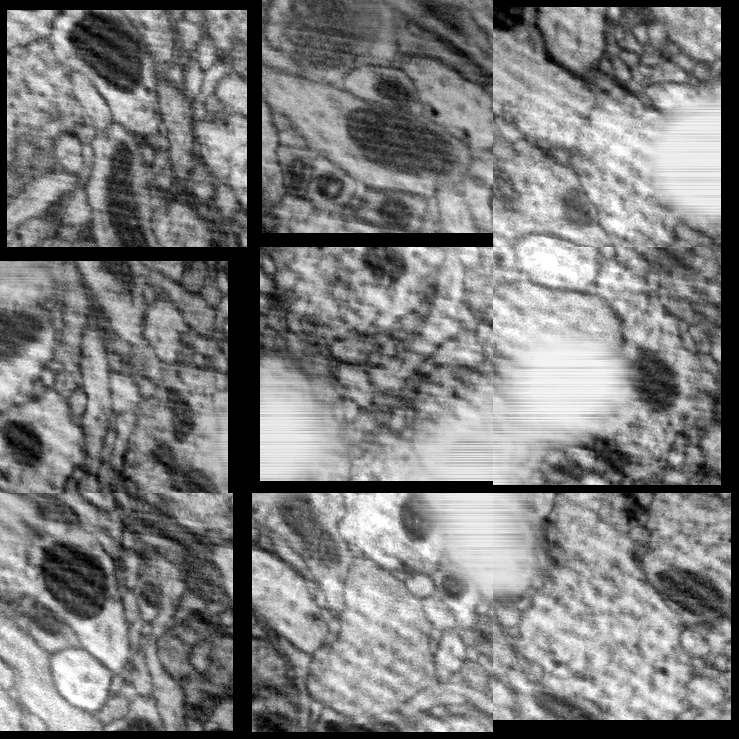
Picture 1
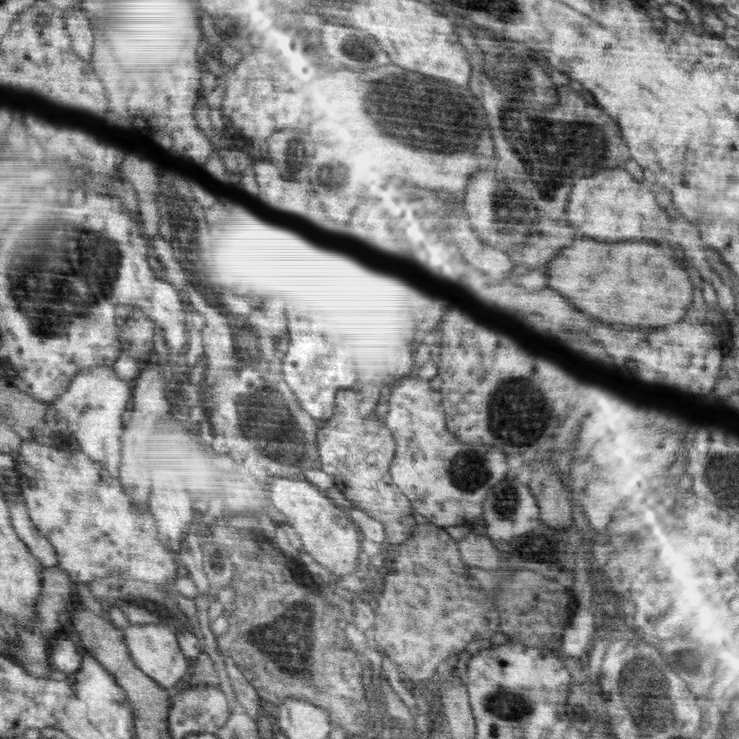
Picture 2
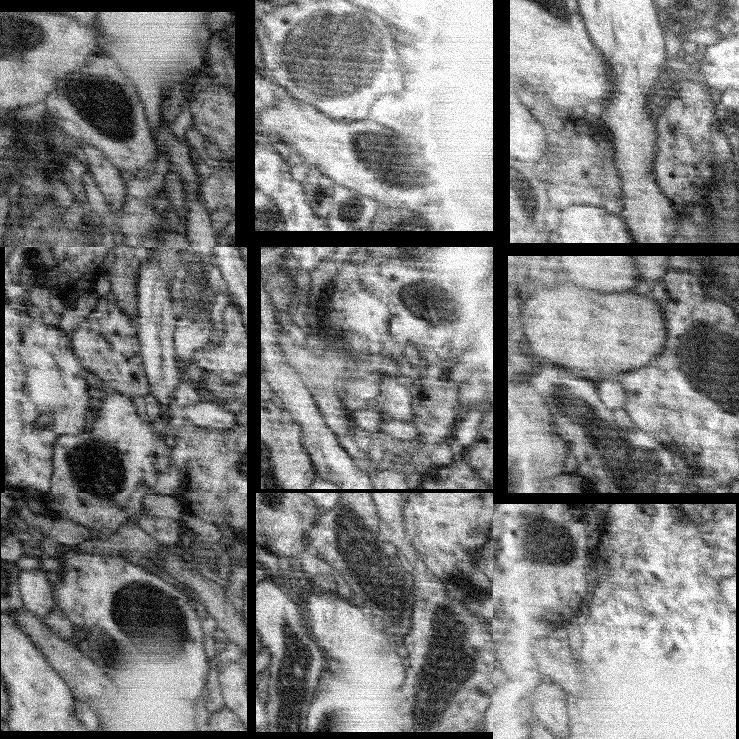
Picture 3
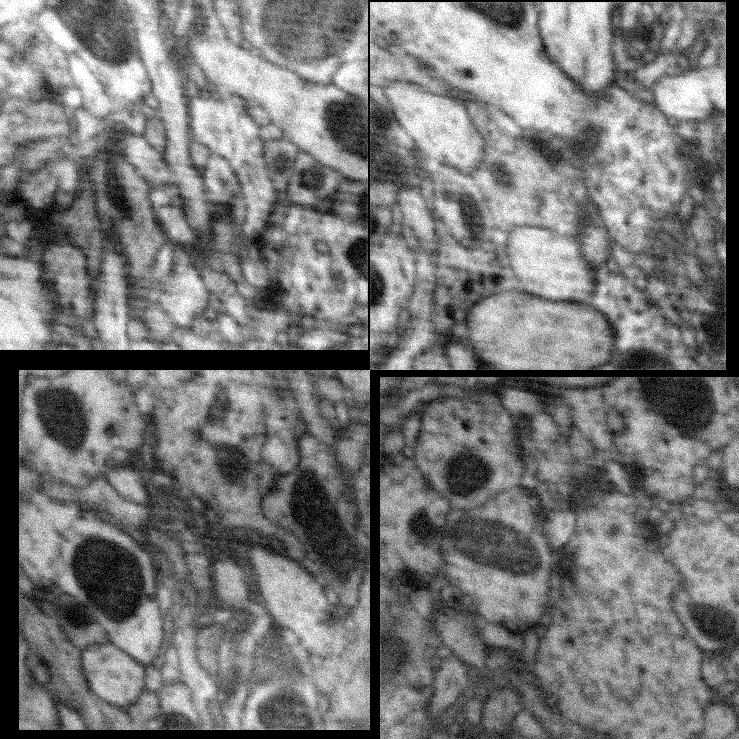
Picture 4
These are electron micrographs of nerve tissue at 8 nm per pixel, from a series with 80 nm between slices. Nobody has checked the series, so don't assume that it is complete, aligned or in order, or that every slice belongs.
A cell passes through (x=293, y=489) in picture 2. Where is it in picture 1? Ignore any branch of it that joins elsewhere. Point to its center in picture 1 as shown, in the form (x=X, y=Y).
(x=275, y=592)

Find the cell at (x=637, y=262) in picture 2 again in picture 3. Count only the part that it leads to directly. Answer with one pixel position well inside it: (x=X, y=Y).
(x=568, y=325)

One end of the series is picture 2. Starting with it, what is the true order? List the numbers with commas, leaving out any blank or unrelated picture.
2, 1, 4, 3

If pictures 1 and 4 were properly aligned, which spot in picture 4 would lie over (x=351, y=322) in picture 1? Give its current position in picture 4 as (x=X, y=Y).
(x=335, y=314)

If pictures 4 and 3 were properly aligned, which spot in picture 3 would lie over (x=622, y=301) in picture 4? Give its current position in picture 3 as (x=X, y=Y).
(x=682, y=286)

